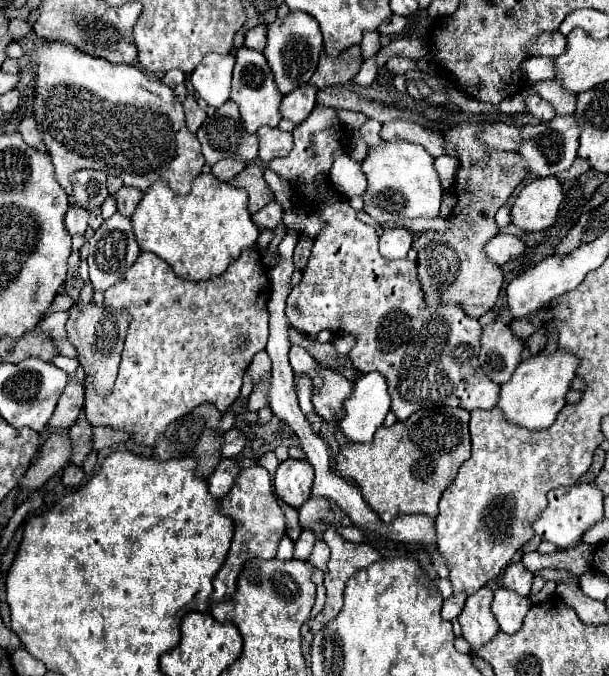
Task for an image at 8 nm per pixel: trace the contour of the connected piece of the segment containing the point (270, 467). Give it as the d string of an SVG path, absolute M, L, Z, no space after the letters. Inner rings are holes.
M268 452L268 454L264 454L262 458L258 458L258 462L268 470L269 474L274 477L276 474L276 468L278 468L278 458L274 456L274 452Z

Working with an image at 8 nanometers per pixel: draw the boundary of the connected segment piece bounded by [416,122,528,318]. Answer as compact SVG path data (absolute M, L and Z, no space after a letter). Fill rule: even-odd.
M462 122L444 134L446 156L460 162L456 172L456 206L448 216L448 228L436 232L436 236L426 244L426 250L418 252L418 278L422 282L424 298L428 306L432 304L460 304L468 316L480 318L486 314L504 284L504 274L498 264L486 258L486 244L500 230L494 222L494 214L502 208L516 186L528 176L528 164L512 152L502 152L488 148L478 140L482 132L478 122Z

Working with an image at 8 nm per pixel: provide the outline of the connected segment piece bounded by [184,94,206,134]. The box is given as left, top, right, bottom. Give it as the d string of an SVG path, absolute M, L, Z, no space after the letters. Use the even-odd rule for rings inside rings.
M188 94L188 98L184 100L184 112L186 112L186 120L188 120L188 130L192 130L192 134L196 134L198 126L206 118L206 112L198 106L198 102L192 94Z

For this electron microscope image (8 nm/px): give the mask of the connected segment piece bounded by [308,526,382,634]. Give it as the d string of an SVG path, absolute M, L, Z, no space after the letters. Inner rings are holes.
M328 526L324 532L324 542L330 546L332 556L328 562L328 572L324 576L324 586L326 586L326 604L322 608L322 612L314 618L308 620L312 632L320 632L324 628L326 622L330 622L342 608L342 594L344 594L344 586L346 580L358 572L360 568L366 568L374 562L378 562L380 552L374 550L368 544L354 544L344 540L336 528Z

